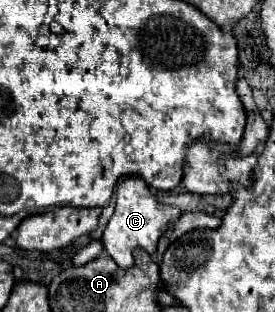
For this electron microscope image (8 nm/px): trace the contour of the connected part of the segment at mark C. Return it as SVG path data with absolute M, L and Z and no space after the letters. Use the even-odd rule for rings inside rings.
M141 177L119 179L115 213L111 215L111 219L103 231L103 237L101 237L103 247L117 265L127 269L133 265L133 249L143 247L147 253L155 253L159 237L165 233L165 229L169 225L173 225L177 221L179 215L181 215L181 211L177 207L159 203Z

